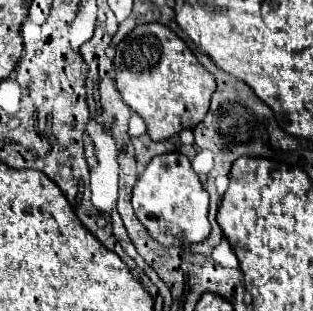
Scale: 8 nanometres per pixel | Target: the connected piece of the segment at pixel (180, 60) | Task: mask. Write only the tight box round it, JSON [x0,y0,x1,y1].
[114,22,216,140]

